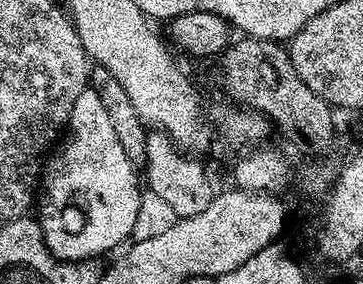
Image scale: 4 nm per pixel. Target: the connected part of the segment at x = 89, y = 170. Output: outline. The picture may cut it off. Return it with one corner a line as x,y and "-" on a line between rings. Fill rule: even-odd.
91,87
80,91
80,96
76,98
69,126
57,149
58,154
45,162
40,177
40,200
36,205
36,220
46,245
56,257
61,253
86,253
94,259
99,256
98,253
106,253
114,248
117,250
134,232
144,189
140,184
139,170
124,153
123,144
115,134
103,100

